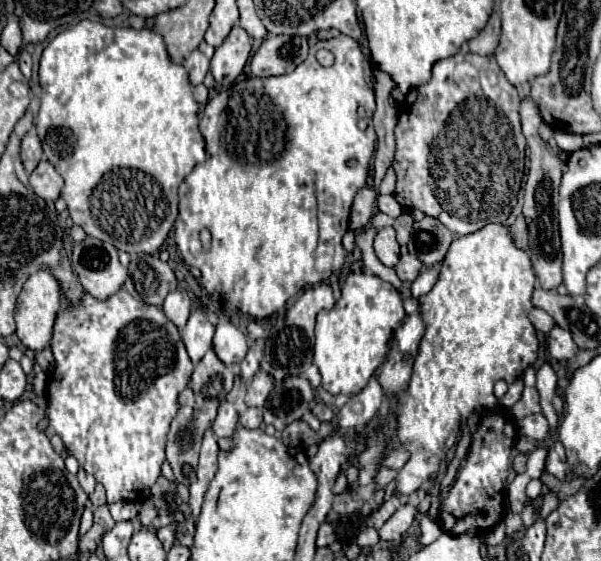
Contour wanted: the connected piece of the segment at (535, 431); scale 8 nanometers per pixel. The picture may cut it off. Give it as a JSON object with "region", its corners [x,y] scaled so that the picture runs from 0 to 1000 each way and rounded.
{"region":[[[903,736],[880,740],[867,750],[860,750],[860,758],[864,758],[864,772],[887,786],[903,786],[913,775],[913,758],[910,758],[910,747],[903,743]]]}

